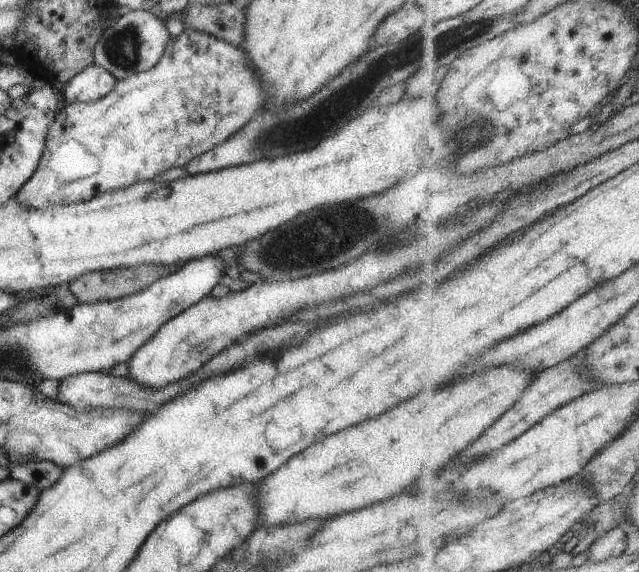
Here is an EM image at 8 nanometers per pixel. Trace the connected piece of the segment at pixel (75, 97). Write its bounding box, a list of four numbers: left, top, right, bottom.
[60,64,115,103]

